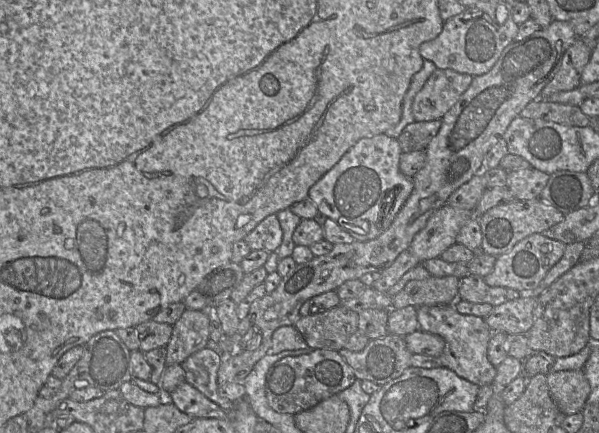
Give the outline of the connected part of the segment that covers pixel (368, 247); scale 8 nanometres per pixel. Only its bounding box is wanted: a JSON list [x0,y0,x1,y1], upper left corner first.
[218,19,577,385]

